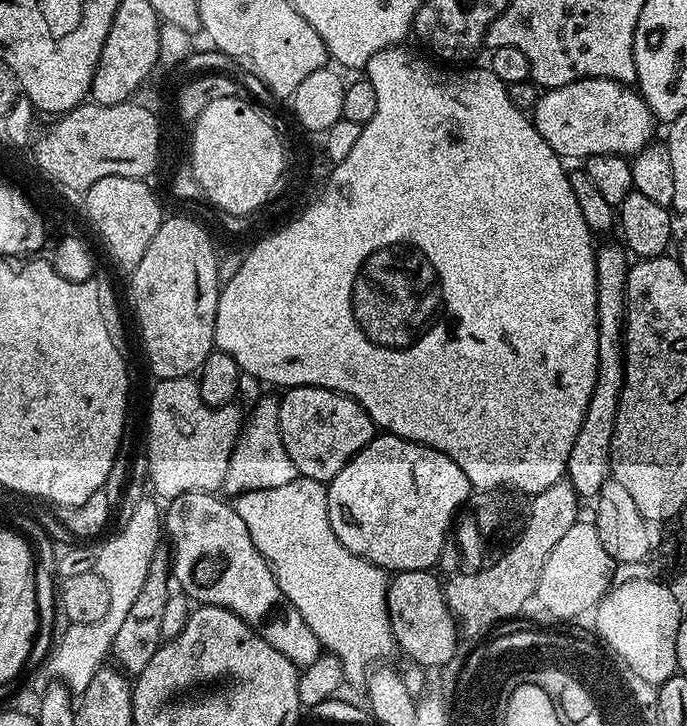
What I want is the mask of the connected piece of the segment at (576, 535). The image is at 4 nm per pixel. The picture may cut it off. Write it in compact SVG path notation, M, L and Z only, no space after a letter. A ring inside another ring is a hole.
M577 522L570 526L570 530L566 530L558 546L550 550L550 558L546 558L546 566L542 566L542 578L538 578L535 603L540 603L550 615L560 620L572 620L583 612L591 613L614 582L614 561L610 554L606 554L594 524L584 523Z

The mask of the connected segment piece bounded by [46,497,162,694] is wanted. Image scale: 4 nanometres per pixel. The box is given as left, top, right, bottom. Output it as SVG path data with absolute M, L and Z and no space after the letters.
M142 498L135 502L122 530L101 549L97 549L95 571L110 586L110 605L102 622L68 624L46 662L46 669L74 694L82 694L111 651L112 640L122 628L123 619L138 598L146 580L146 570L162 538L162 510L157 499Z

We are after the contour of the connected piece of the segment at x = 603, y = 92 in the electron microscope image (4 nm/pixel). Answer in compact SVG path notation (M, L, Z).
M575 80L566 86L547 89L536 101L536 106L530 113L530 119L538 130L538 134L542 134L542 138L546 138L548 145L561 158L573 156L577 162L594 154L614 154L631 158L648 144L653 143L652 131L658 127L656 117L653 116L650 106L646 106L639 91L635 87L619 84L616 80Z

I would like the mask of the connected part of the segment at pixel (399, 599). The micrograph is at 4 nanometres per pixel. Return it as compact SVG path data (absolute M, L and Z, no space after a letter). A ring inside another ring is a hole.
M428 570L398 572L388 585L388 617L392 635L399 651L405 652L411 663L424 668L440 668L452 660L456 652L458 625L444 597L444 585Z

